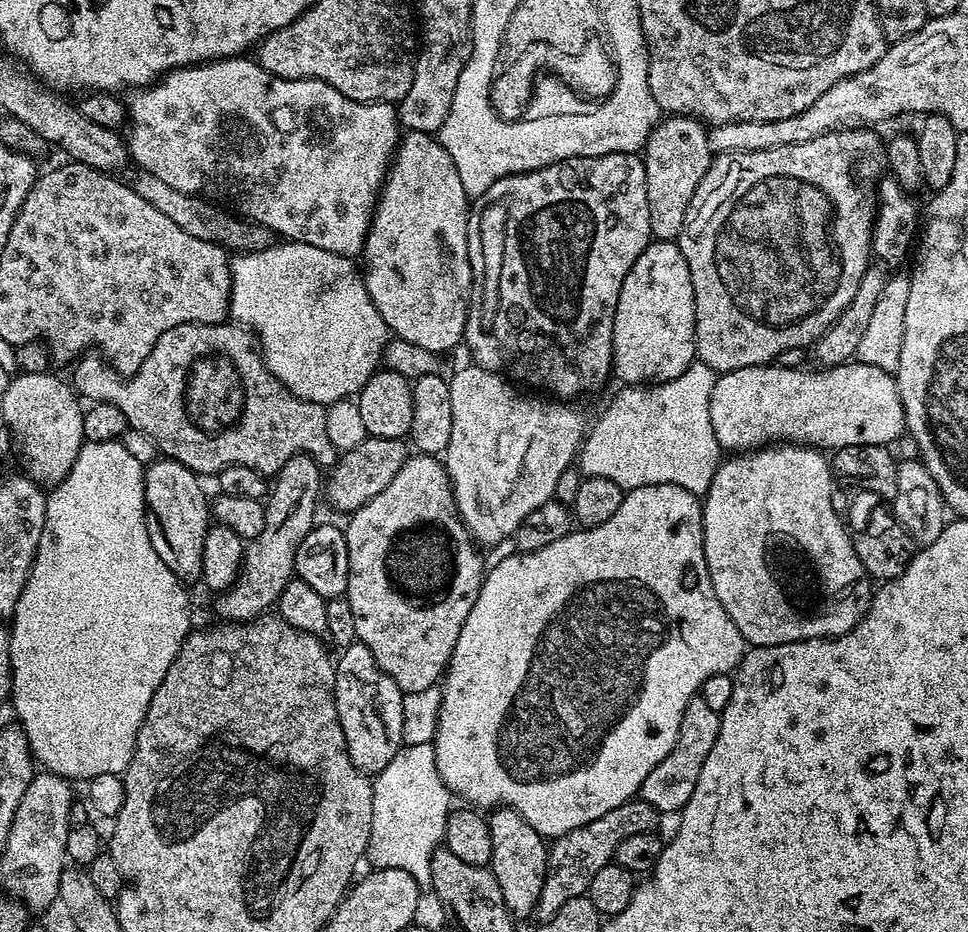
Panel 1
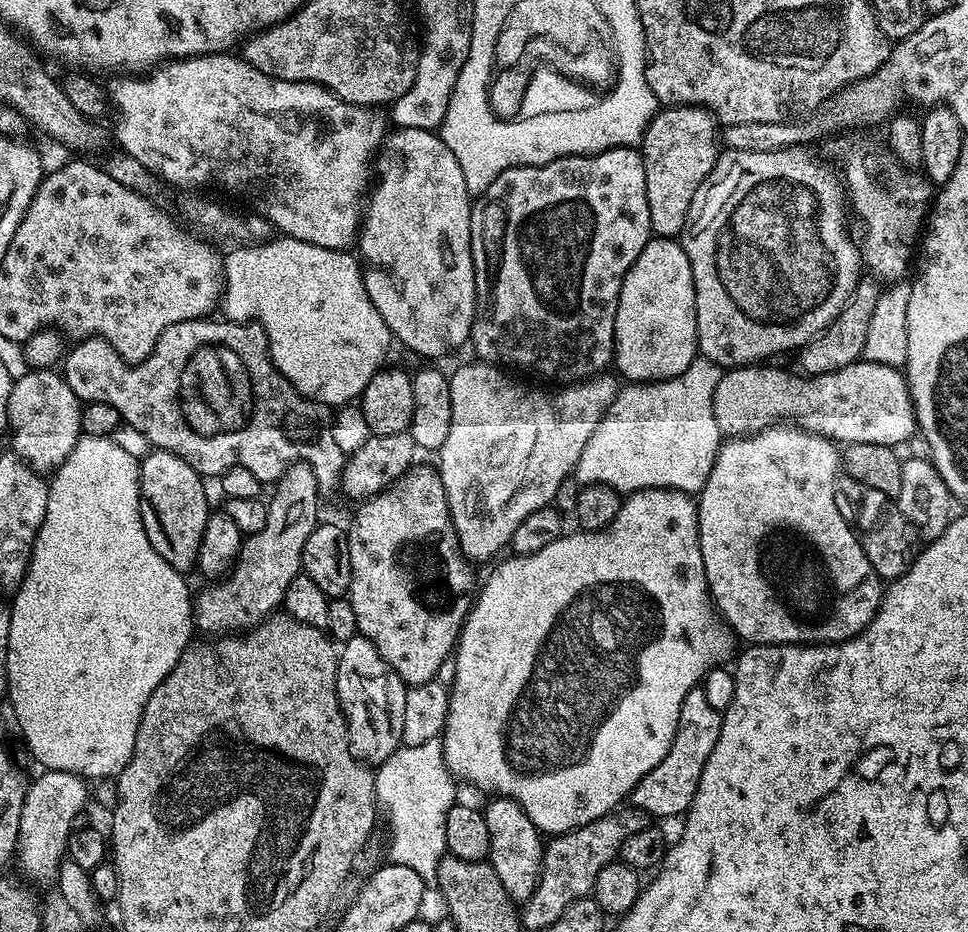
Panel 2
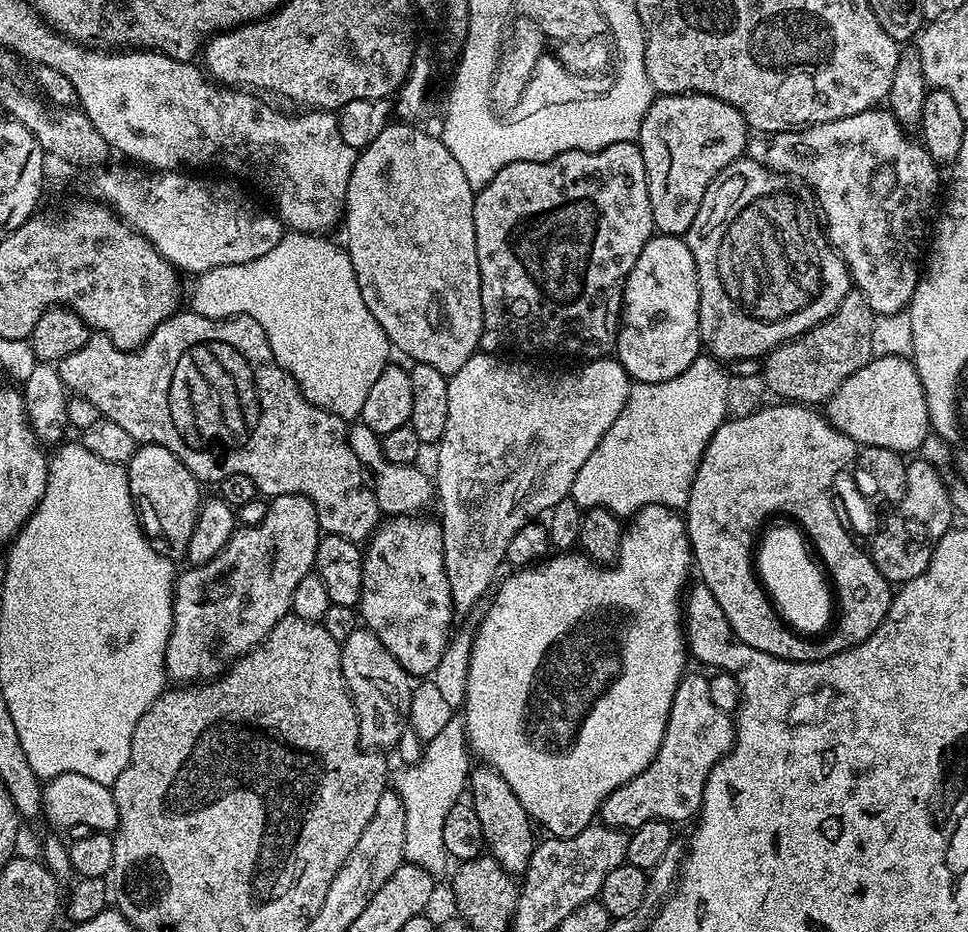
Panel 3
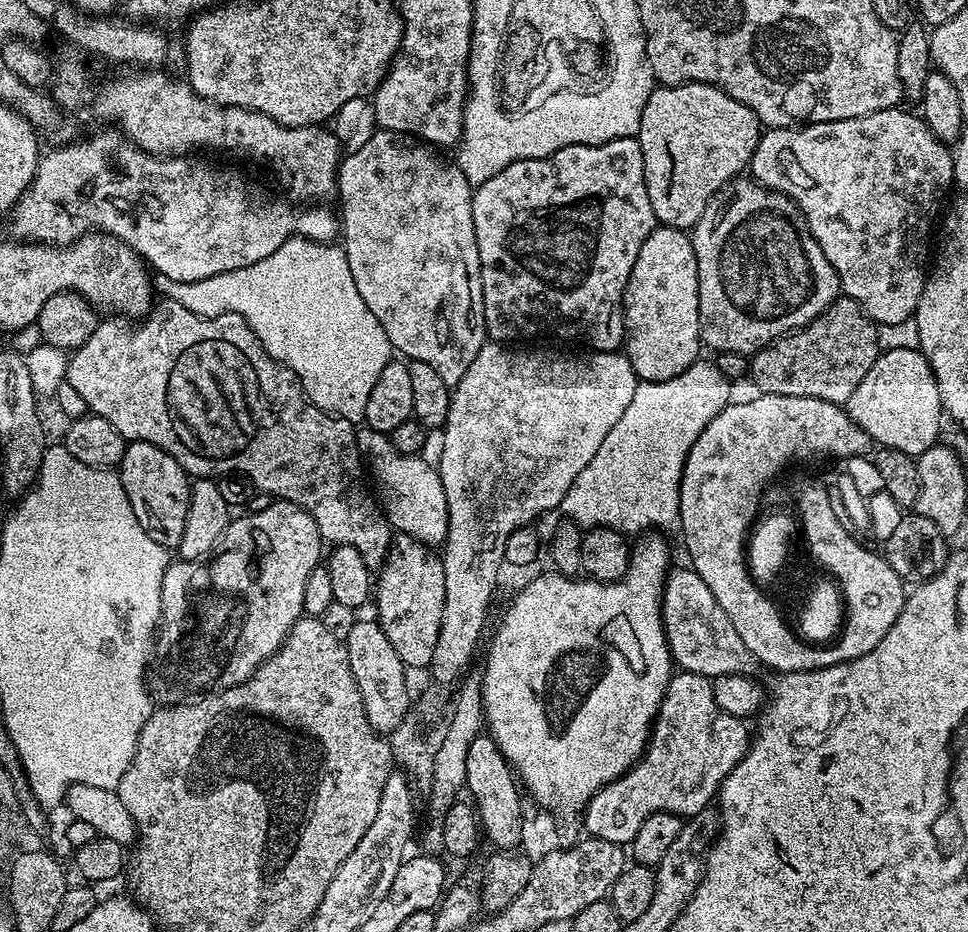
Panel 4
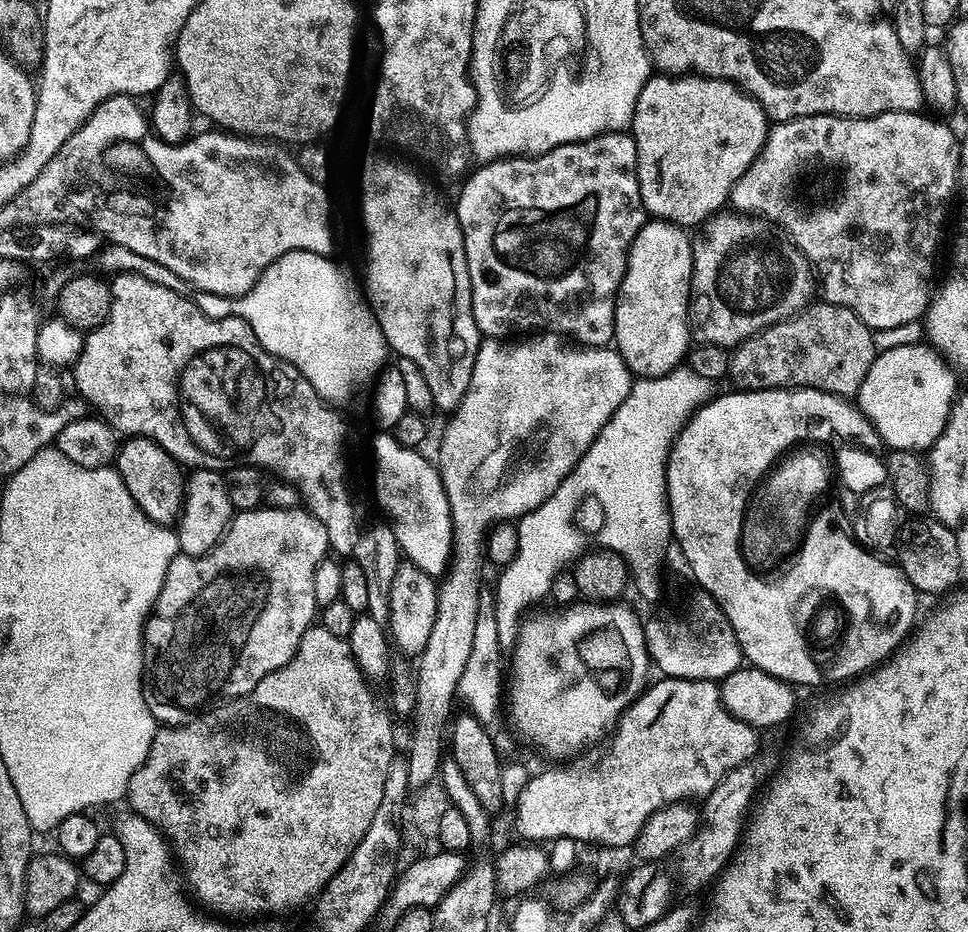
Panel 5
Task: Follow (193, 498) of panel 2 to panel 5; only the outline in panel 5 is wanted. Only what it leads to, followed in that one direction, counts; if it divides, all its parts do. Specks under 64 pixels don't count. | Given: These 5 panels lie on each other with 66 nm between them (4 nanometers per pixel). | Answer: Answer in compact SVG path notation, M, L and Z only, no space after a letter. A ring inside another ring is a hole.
M133 436L119 445L114 467L120 473L123 487L130 490L136 506L148 515L148 519L165 526L175 525L179 521L186 480L183 475L180 477L181 465L170 453L144 436Z

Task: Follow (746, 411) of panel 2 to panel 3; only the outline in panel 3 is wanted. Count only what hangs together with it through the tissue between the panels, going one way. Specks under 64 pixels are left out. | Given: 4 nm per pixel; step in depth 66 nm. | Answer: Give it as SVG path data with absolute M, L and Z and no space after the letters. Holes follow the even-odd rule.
M906 356L875 357L858 374L850 374L826 402L826 419L857 445L912 454L930 436L926 394L918 370Z

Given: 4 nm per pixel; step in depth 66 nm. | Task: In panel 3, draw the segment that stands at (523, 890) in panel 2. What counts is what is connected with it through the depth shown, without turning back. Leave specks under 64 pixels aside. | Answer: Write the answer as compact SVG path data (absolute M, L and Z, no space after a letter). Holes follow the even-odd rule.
M479 767L471 769L470 803L478 814L478 823L482 826L487 855L492 856L507 872L522 874L528 869L532 857L534 821L522 806L522 802L518 802L518 794L514 794L514 790L506 786L506 778L499 776L494 768Z

